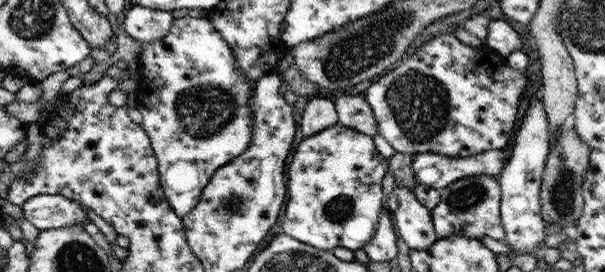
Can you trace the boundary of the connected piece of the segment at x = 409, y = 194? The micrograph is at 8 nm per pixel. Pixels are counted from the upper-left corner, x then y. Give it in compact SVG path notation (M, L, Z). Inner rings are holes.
M398 186L393 194L398 198L398 208L393 211L396 220L395 229L400 238L412 250L428 248L436 242L437 236L433 226L432 212L414 194L412 188Z

